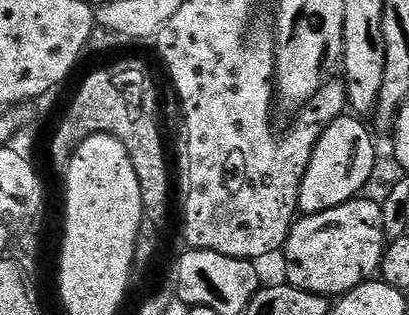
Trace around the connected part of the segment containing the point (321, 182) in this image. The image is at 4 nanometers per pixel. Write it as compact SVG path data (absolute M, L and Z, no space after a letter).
M343 116L331 122L330 127L320 136L300 184L298 209L302 214L315 214L336 208L351 202L365 191L362 189L369 184L374 174L375 135L371 127L367 123L366 127L362 122L365 121L358 116Z

